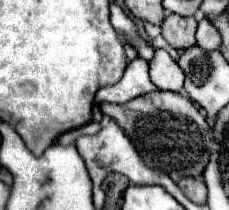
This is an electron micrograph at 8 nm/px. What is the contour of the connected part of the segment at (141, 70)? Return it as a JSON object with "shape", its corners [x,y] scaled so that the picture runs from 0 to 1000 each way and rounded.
{"shape":[[[594,276],[576,295],[559,295],[550,343],[533,362],[524,390],[489,400],[489,410],[454,410],[428,429],[419,448],[419,486],[498,486],[498,495],[541,495],[576,467],[629,457],[646,438],[690,429],[646,362],[646,295],[620,276]]]}

